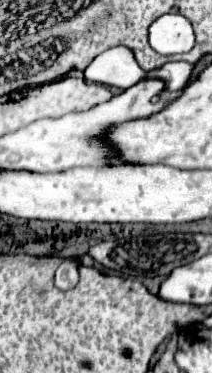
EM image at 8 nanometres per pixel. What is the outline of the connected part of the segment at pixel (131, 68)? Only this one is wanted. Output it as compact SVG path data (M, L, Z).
M112 47L100 53L84 71L86 79L92 83L112 85L118 89L128 89L144 79L144 69L136 63L128 47Z

